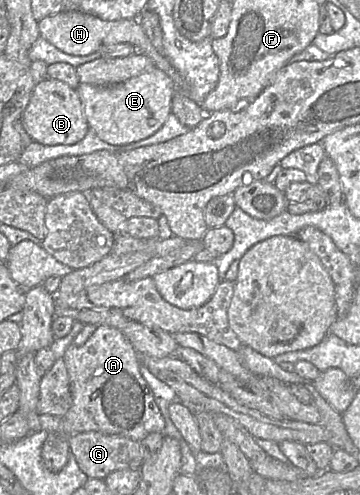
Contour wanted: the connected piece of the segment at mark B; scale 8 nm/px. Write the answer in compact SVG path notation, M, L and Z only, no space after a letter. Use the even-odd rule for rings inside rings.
M45 78L32 90L21 122L32 141L42 145L73 145L89 130L77 91L63 81Z

